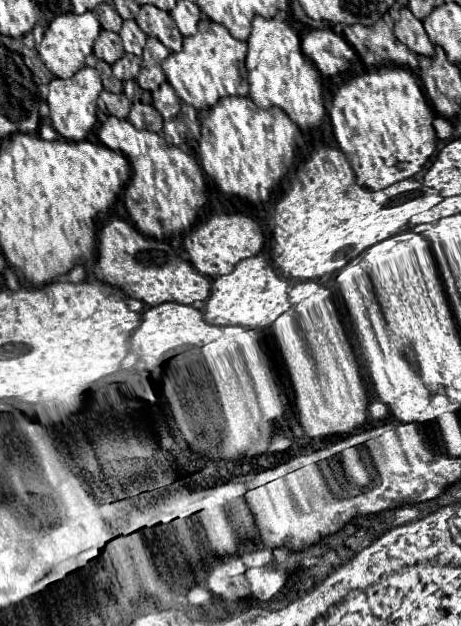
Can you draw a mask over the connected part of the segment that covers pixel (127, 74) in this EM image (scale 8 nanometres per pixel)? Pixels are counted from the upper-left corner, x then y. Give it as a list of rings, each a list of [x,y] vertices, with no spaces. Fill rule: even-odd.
[[[125,54],[119,62],[113,64],[113,74],[121,82],[135,80],[139,76],[139,70],[141,70],[141,58],[133,56],[133,54]]]

